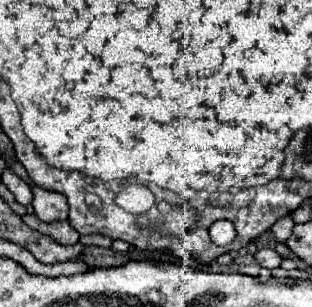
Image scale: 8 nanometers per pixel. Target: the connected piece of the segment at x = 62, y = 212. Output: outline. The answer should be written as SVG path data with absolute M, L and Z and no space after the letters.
M31 186L33 188L33 212L41 222L57 222L57 220L67 220L67 200L65 196L57 194L57 192L45 192L43 188Z

